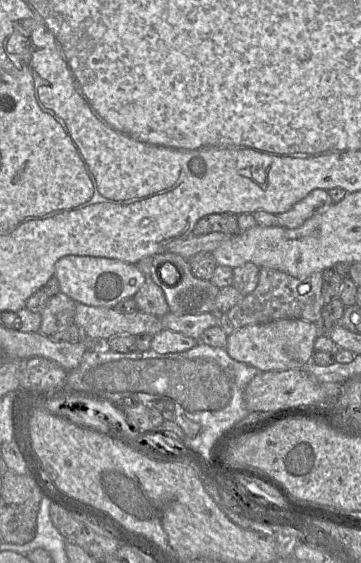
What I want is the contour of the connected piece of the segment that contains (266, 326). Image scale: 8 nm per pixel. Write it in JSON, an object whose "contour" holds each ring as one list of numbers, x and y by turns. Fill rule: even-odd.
{"contour":[[279,319,241,327,228,336,226,350,232,359,253,366,261,372,287,371,304,368,311,361,318,336,318,329,313,322]]}

